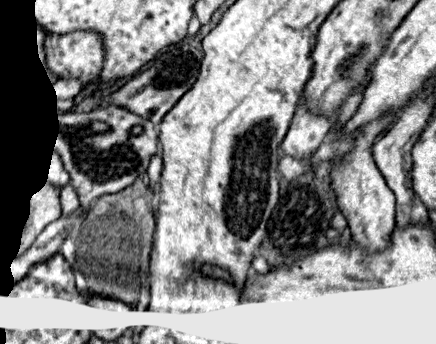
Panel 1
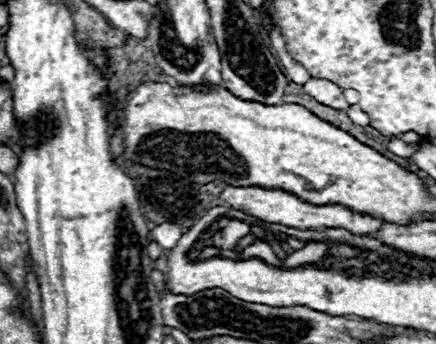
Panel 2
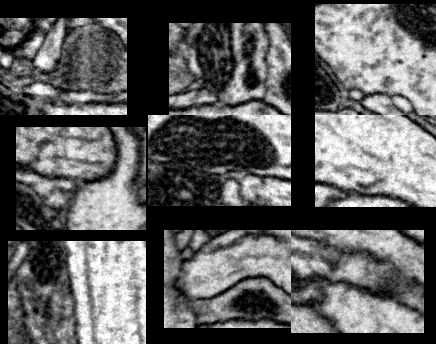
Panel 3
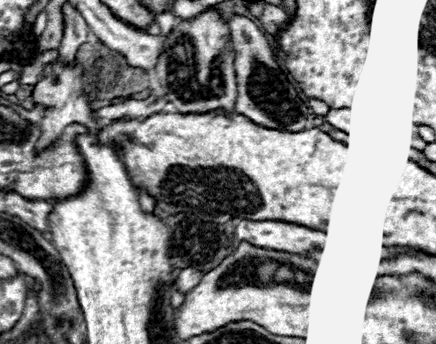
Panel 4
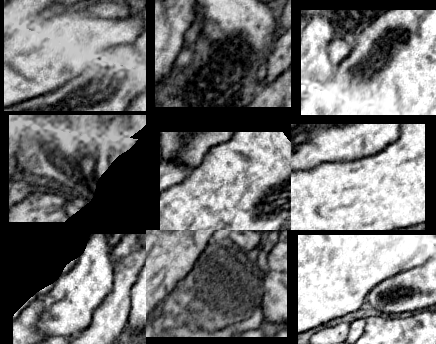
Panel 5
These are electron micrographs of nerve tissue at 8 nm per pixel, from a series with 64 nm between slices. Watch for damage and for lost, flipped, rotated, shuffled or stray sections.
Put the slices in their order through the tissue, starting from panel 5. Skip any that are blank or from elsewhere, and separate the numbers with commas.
5, 1, 3, 4, 2

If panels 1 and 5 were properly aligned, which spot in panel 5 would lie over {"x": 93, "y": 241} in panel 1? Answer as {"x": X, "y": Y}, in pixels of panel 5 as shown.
{"x": 237, "y": 296}

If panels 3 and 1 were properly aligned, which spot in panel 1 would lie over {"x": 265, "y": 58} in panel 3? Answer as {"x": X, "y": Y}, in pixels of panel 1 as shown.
{"x": 123, "y": 116}

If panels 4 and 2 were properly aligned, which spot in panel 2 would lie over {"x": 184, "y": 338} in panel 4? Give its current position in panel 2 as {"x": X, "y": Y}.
{"x": 159, "y": 303}

